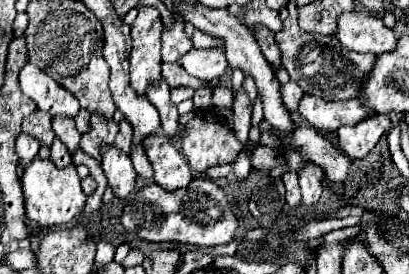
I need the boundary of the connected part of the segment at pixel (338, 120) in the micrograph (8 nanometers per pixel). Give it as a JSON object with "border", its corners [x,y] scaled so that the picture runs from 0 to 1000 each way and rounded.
{"border":[[[741,347],[731,376],[731,412],[775,478],[824,478],[839,456],[868,456],[873,442],[922,420],[878,361],[853,369],[795,369],[785,354]]]}

